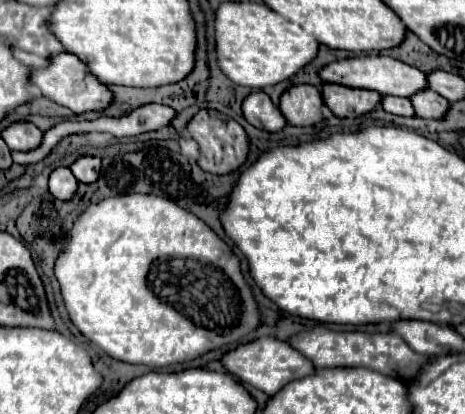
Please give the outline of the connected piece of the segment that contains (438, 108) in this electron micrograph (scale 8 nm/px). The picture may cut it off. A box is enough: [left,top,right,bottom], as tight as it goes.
[409,89,449,119]

